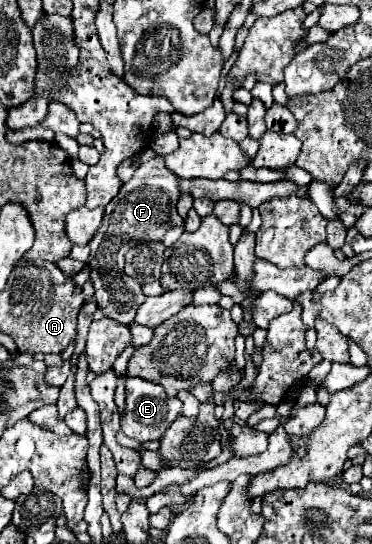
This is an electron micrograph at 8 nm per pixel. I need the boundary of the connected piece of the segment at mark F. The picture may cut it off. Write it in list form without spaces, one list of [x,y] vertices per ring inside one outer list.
[[[158,155],[142,163],[132,179],[120,187],[120,193],[108,203],[104,221],[96,235],[90,239],[90,259],[86,267],[90,269],[90,281],[94,285],[94,299],[102,307],[104,315],[118,319],[120,323],[132,323],[134,311],[142,305],[144,293],[140,283],[124,273],[124,255],[144,241],[160,241],[164,233],[172,227],[184,227],[184,219],[176,213],[176,203],[180,197],[180,179],[166,165],[164,157]]]

